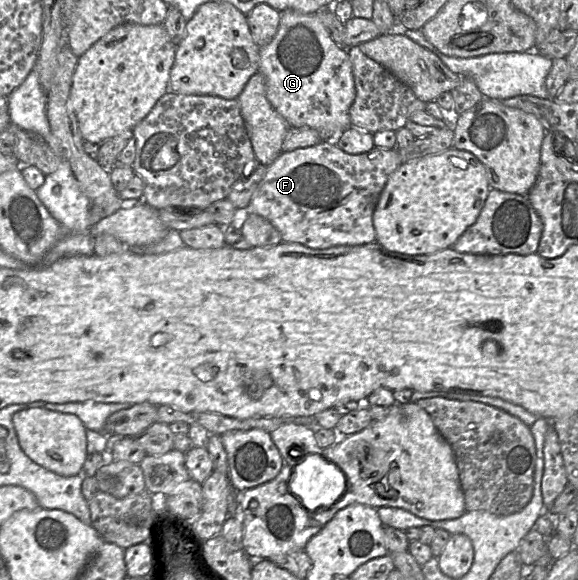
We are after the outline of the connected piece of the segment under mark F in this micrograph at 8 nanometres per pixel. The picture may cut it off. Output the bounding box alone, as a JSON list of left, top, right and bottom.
[248,140,402,249]

